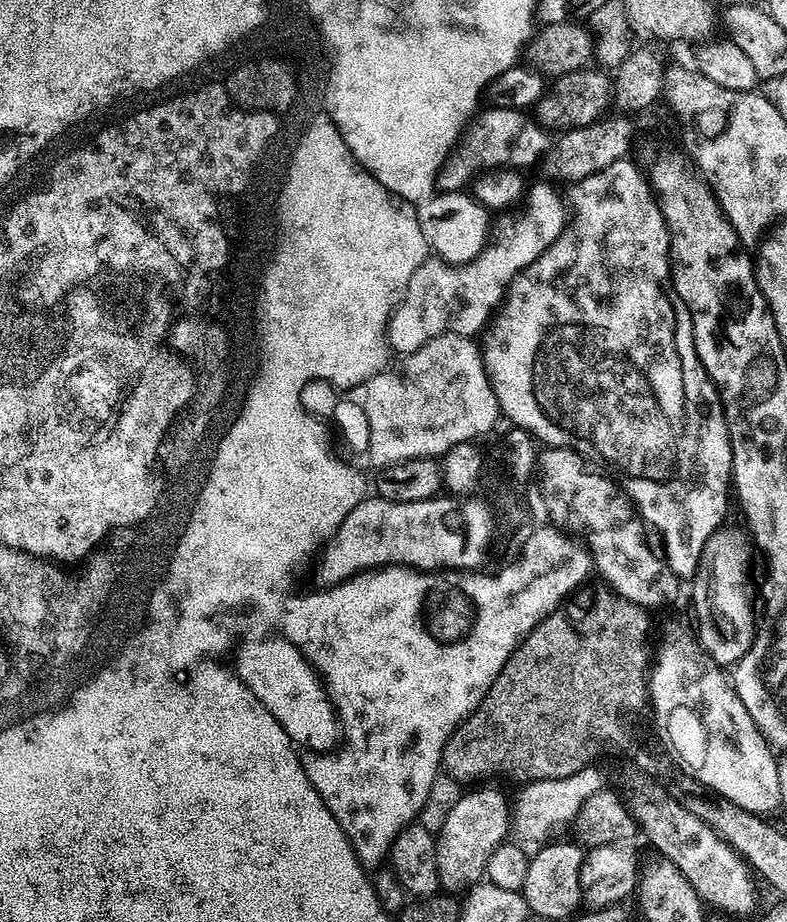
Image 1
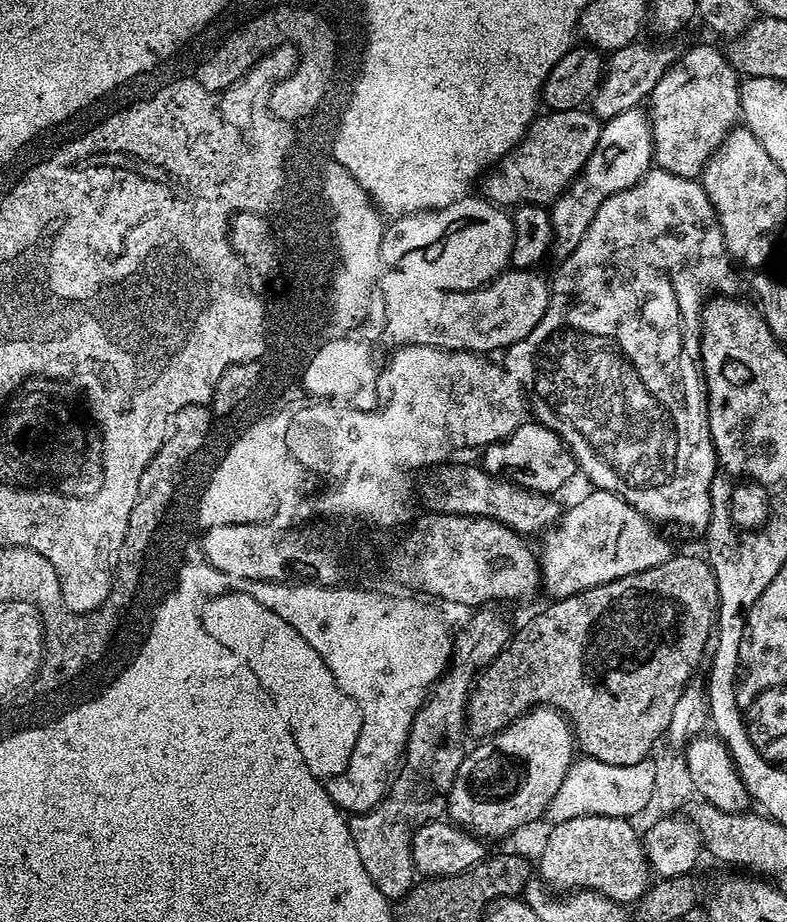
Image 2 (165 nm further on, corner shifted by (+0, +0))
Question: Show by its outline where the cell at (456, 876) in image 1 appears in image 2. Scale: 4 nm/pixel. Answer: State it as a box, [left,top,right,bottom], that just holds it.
[447,706,578,841]

